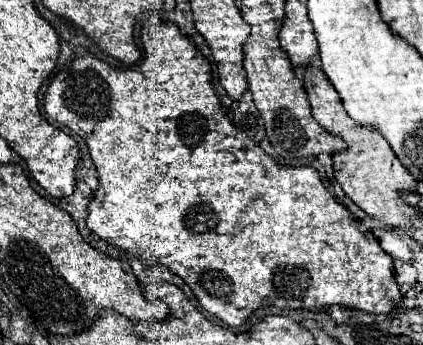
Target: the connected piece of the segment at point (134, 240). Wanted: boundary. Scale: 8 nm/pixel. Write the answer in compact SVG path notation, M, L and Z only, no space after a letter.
M160 22L148 28L142 28L142 48L146 50L146 60L136 70L114 68L104 64L92 54L82 54L80 58L68 62L52 78L46 90L46 98L44 98L46 114L86 142L100 178L100 188L94 192L94 198L88 204L88 212L90 212L86 218L88 228L94 234L98 234L100 240L116 246L120 252L126 252L144 264L150 264L150 262L164 264L170 272L180 276L192 288L192 292L196 294L204 310L220 318L230 328L240 328L262 306L276 306L276 308L288 308L288 310L314 310L314 312L326 312L330 306L342 306L342 308L356 308L372 314L390 314L396 308L396 304L402 302L402 294L394 276L392 256L380 248L378 240L372 234L368 236L360 220L356 220L342 204L338 204L330 196L318 172L310 166L288 168L274 162L258 144L254 144L242 130L238 130L226 118L226 114L220 108L220 100L212 88L210 64L178 32L178 28L172 22Z

